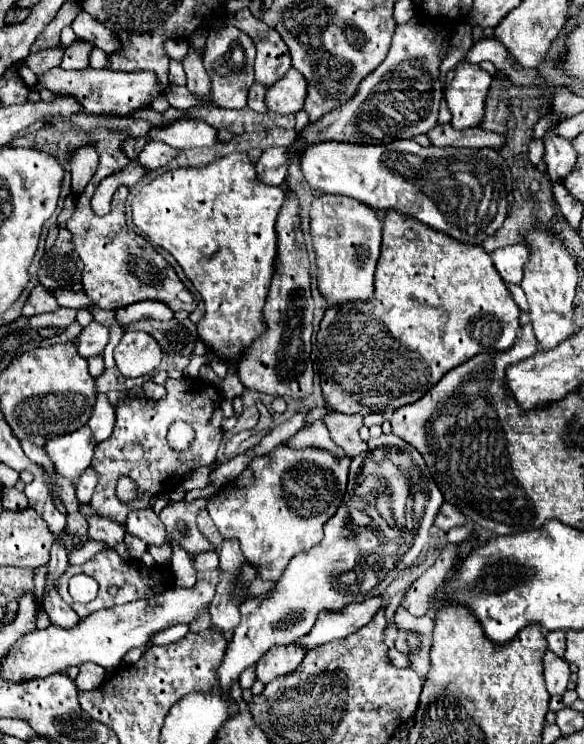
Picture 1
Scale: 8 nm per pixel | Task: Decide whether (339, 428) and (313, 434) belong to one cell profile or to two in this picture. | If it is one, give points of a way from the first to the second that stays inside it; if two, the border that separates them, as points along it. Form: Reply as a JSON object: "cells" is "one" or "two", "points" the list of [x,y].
{"cells":"two","points":[[322,420],[326,424],[326,427],[328,428],[332,441],[334,441],[336,445],[339,445],[346,452],[346,456]]}

